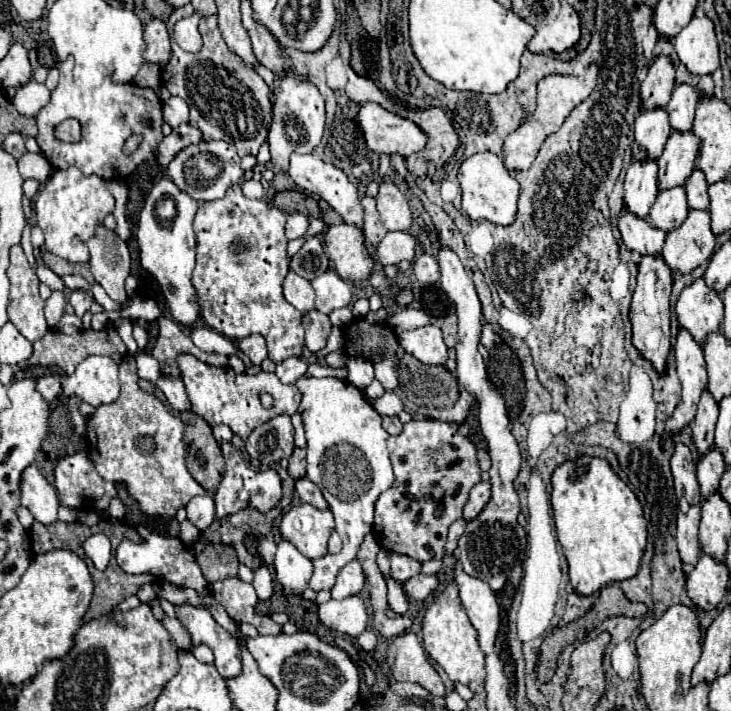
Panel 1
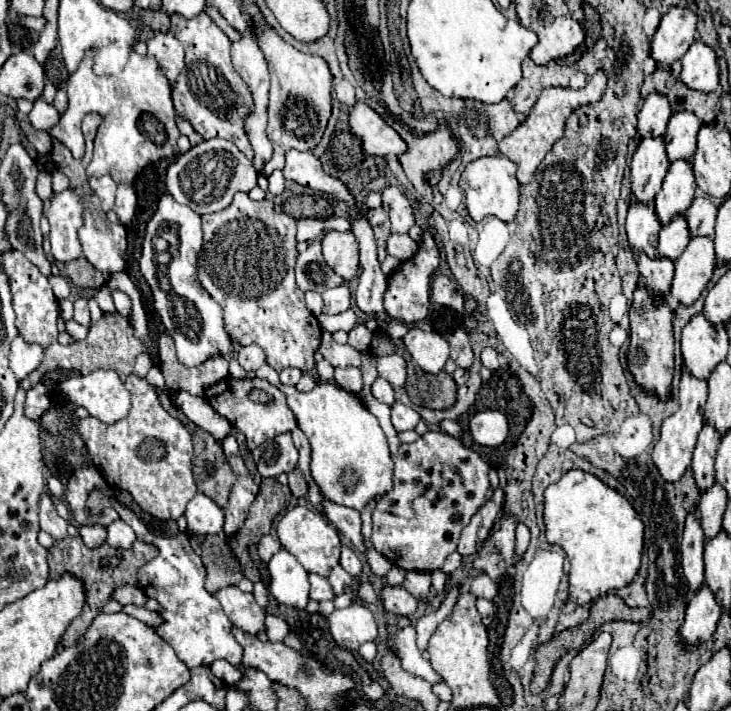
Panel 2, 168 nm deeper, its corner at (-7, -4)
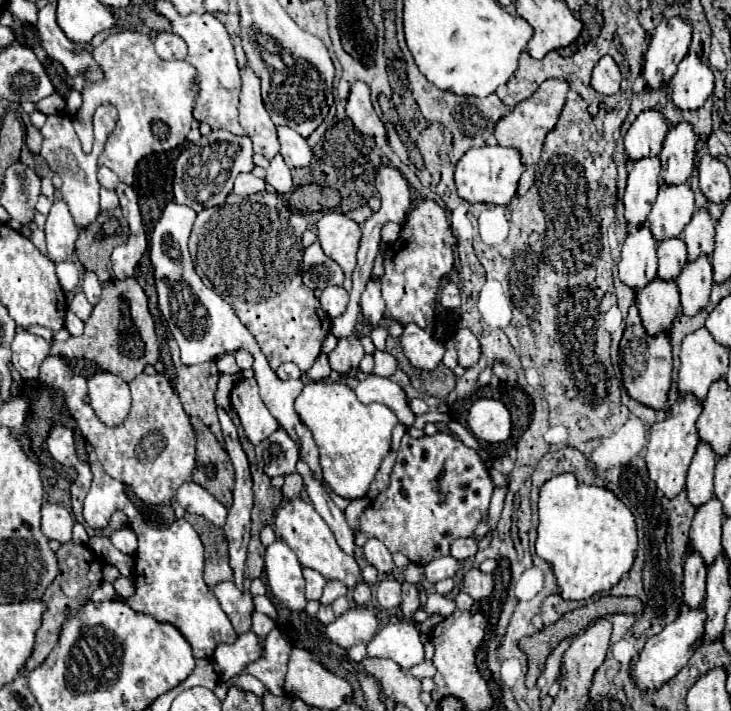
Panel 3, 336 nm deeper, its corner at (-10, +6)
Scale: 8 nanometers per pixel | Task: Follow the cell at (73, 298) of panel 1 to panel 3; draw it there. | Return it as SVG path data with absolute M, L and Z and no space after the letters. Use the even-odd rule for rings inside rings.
M78 292L76 296L74 296L74 300L70 302L70 306L68 306L68 310L72 310L80 320L88 320L88 316L90 316L90 312L92 312L92 304L86 300L86 296L84 296L84 292Z

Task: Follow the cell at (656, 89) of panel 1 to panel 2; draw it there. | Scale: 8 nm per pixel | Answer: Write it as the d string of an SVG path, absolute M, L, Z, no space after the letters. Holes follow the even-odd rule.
M651 94L645 98L637 118L639 118L637 132L641 138L665 136L665 128L667 128L667 122L671 118L671 106L669 106L665 96Z

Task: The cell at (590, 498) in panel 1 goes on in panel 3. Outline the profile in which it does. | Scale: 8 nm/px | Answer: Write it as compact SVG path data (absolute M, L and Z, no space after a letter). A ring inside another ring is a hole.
M574 474L554 476L540 490L538 516L540 524L538 524L536 554L552 564L560 596L564 600L586 600L602 590L610 590L632 568L638 550L636 520L634 514L628 510L628 506L622 500L618 500L618 496L612 490L594 484L584 484Z

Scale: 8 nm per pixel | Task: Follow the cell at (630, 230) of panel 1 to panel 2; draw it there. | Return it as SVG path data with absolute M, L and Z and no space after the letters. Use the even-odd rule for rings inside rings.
M645 254L639 256L639 274L641 274L641 286L653 294L653 302L665 302L671 282L673 282L673 262L665 258L647 258Z

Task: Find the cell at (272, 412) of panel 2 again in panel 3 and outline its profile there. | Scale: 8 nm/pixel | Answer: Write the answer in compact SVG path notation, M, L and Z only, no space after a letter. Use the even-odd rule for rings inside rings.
M254 378L238 380L236 386L232 388L230 400L252 444L258 444L260 440L268 438L272 432L276 432L276 428L280 428L278 420L268 412L266 404L262 402Z

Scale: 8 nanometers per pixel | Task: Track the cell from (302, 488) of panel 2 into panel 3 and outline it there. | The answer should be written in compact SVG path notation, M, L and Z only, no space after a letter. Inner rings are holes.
M294 472L294 474L288 474L288 476L286 476L286 482L284 482L284 486L282 486L284 498L292 500L292 498L300 496L302 488L304 488L304 480L302 480L302 476L300 476L298 472Z

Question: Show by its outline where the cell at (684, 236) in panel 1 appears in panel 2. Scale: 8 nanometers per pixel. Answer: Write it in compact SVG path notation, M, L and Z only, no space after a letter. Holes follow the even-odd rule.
M707 236L693 238L675 264L675 280L671 288L673 298L683 306L691 306L709 284L713 270L715 270L713 240Z

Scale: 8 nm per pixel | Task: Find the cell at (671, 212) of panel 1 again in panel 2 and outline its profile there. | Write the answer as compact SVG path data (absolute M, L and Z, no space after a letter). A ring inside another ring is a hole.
M675 216L671 220L671 224L663 226L659 232L659 246L657 252L661 258L669 258L669 260L677 260L685 246L689 244L689 230L687 230L687 222L685 216Z

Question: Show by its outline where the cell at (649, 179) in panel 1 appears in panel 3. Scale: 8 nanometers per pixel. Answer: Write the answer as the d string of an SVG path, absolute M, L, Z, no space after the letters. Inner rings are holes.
M648 224L632 226L622 246L622 260L618 264L618 276L624 284L636 292L656 276L658 256L656 238Z

